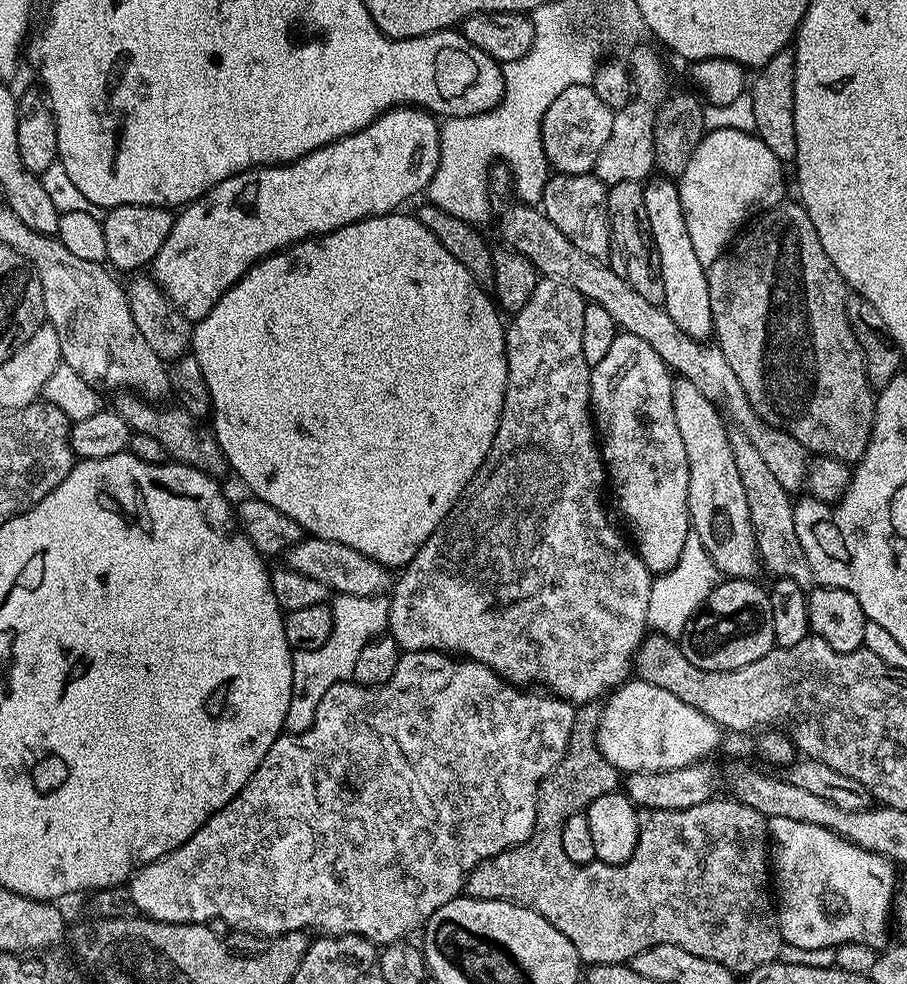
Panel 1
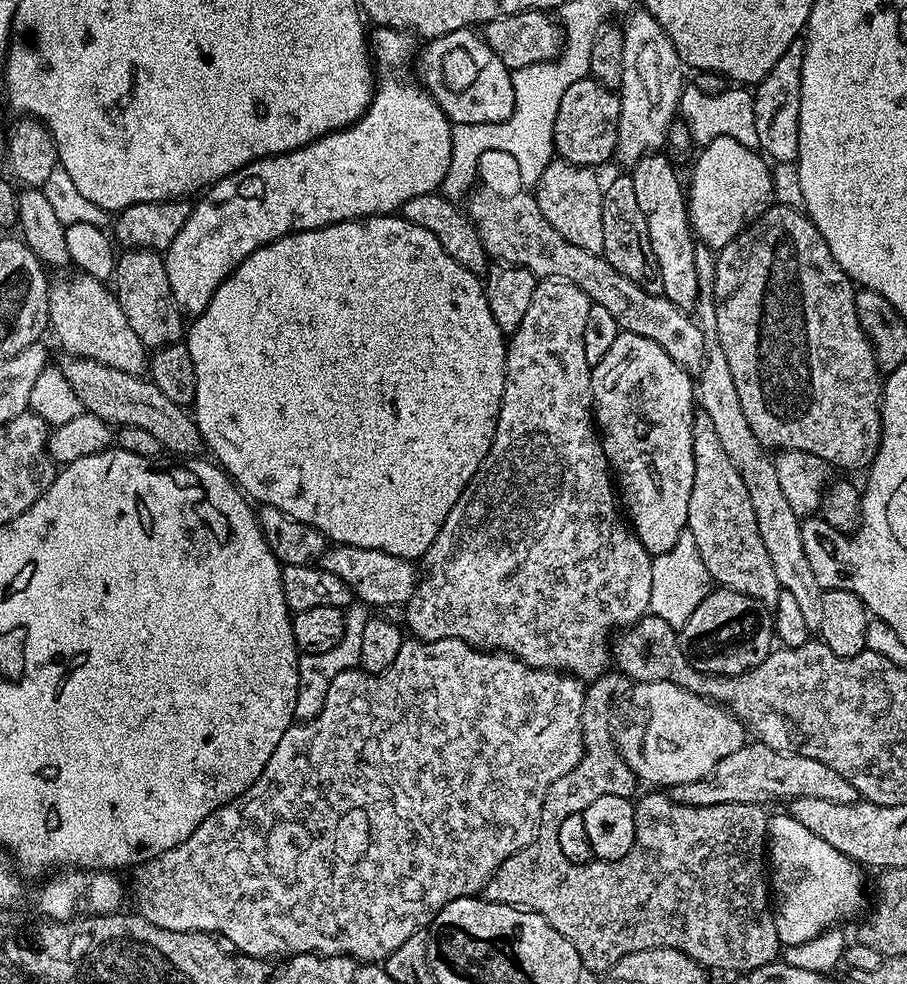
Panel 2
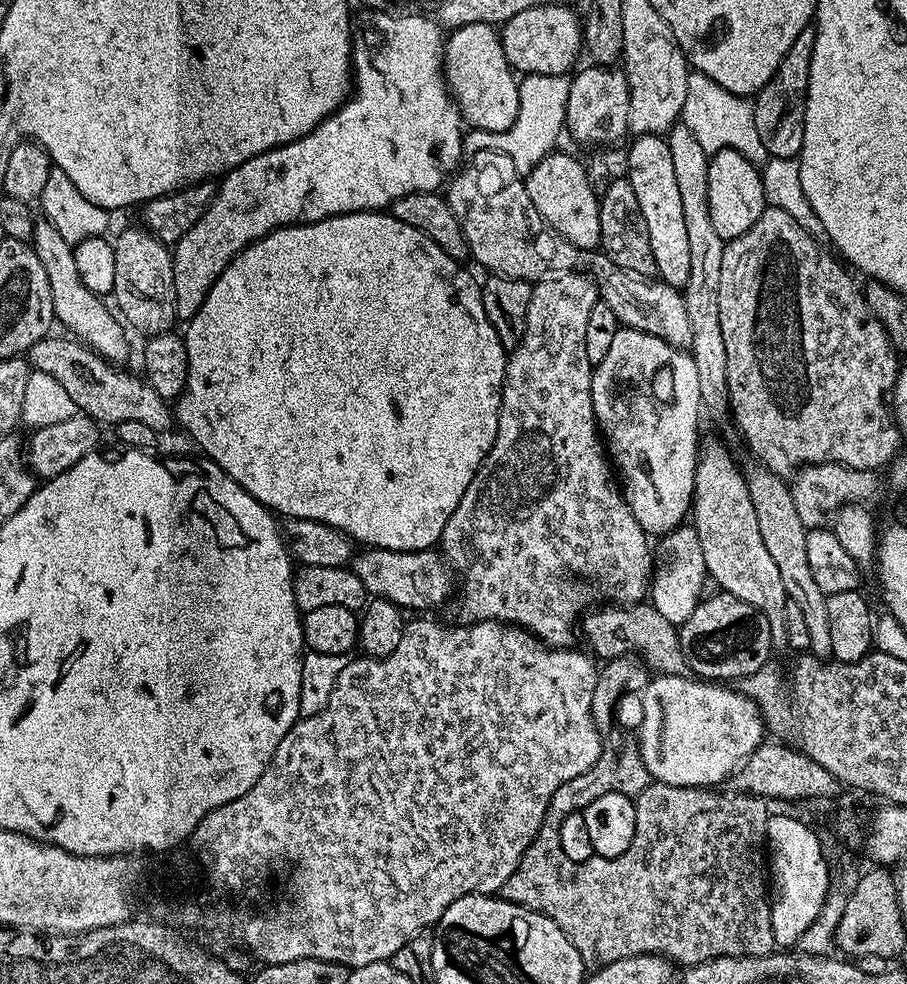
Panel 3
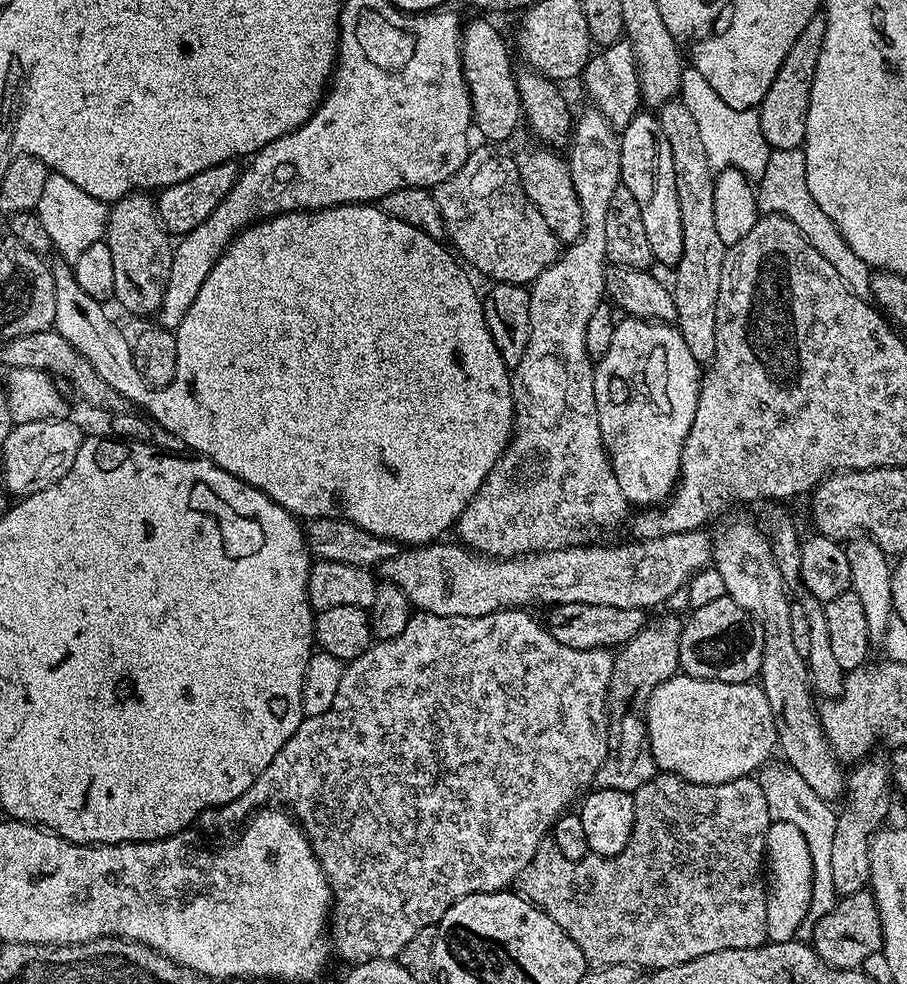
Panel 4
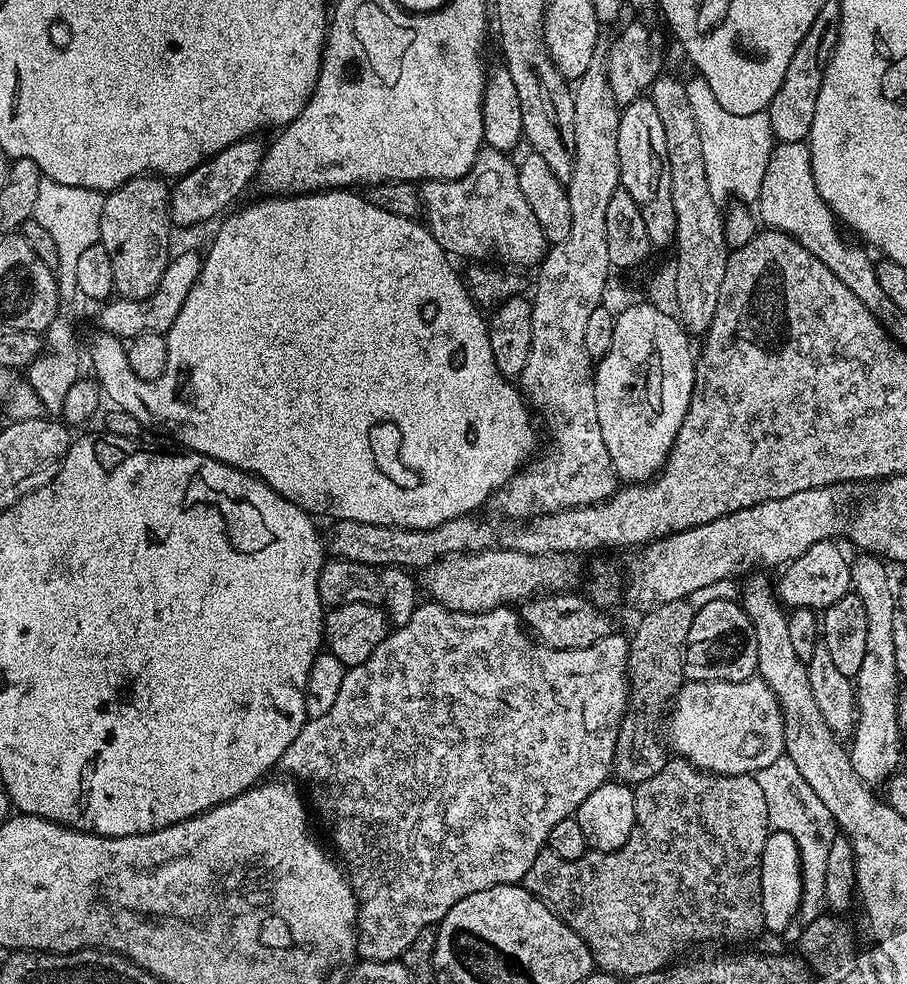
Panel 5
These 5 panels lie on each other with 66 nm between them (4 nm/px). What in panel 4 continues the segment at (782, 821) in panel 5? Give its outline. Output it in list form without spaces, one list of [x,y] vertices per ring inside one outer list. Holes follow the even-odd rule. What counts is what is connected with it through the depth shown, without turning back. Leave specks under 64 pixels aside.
[[[771,763],[759,771],[758,781],[763,787],[766,802],[772,820],[784,820],[799,828],[799,832],[806,838],[807,849],[810,850],[812,864],[811,900],[808,912],[804,916],[798,930],[801,937],[811,937],[817,922],[821,921],[836,906],[838,895],[834,886],[832,873],[833,839],[836,832],[837,811],[827,801],[818,797],[810,789],[806,780],[797,771],[787,765]]]

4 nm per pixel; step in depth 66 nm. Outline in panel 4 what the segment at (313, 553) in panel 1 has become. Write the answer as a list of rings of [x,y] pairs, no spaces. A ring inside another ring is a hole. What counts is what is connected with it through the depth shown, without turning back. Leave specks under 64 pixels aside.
[[[707,531],[666,534],[662,538],[641,540],[632,544],[620,544],[614,548],[584,548],[569,546],[553,552],[534,552],[523,556],[493,558],[477,554],[459,543],[433,542],[397,551],[394,558],[378,565],[378,572],[387,583],[398,586],[411,602],[413,609],[439,616],[485,616],[501,610],[520,610],[524,604],[541,600],[547,606],[558,604],[601,604],[619,608],[643,608],[651,610],[660,603],[671,601],[681,591],[680,587],[699,568],[709,567],[713,541]]]

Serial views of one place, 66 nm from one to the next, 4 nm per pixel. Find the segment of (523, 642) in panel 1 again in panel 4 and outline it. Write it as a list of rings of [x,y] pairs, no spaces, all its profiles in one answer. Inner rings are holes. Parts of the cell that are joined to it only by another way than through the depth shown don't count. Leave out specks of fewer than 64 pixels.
[[[589,110],[575,117],[574,131],[571,133],[572,156],[567,157],[568,168],[572,171],[572,181],[574,182],[574,192],[578,194],[578,202],[582,206],[582,222],[584,232],[578,239],[571,241],[563,249],[562,255],[555,264],[544,268],[538,279],[532,281],[530,291],[530,342],[526,342],[526,354],[522,354],[522,362],[518,362],[516,368],[511,369],[512,377],[512,438],[504,453],[498,458],[498,462],[490,470],[490,474],[482,482],[482,486],[474,494],[474,498],[462,510],[460,519],[454,525],[454,532],[457,532],[459,543],[467,546],[471,551],[493,558],[507,558],[509,556],[523,556],[534,552],[553,552],[556,548],[567,548],[581,543],[580,535],[588,532],[591,528],[616,528],[624,519],[629,519],[628,511],[630,505],[626,494],[622,494],[622,486],[618,486],[618,478],[614,474],[612,464],[608,460],[608,451],[604,449],[602,442],[602,430],[598,426],[598,410],[594,402],[594,362],[586,354],[586,322],[590,322],[590,314],[605,299],[604,274],[606,271],[606,209],[610,207],[610,198],[614,198],[614,190],[618,190],[622,185],[620,182],[620,138],[617,129],[612,127],[600,112]]]

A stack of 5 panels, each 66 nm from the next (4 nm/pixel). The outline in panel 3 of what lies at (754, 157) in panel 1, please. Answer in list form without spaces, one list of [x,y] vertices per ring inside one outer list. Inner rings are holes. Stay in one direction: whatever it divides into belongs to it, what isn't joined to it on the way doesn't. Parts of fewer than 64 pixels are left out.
[[[726,148],[710,156],[708,162],[708,209],[710,222],[725,242],[738,238],[758,222],[766,201],[761,169],[748,161],[736,149]]]

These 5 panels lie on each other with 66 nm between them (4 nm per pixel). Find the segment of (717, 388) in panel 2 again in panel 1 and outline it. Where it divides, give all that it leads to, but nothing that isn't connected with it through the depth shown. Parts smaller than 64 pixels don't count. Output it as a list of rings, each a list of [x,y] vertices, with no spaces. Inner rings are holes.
[[[729,431],[728,438],[734,450],[738,474],[742,478],[742,490],[746,490],[746,506],[750,506],[756,552],[760,556],[763,571],[773,572],[771,575],[776,578],[790,578],[790,582],[798,582],[798,586],[811,589],[814,581],[810,562],[806,562],[806,550],[802,550],[802,542],[798,542],[798,530],[794,530],[793,497],[782,490],[782,486],[774,479],[774,473],[766,467],[766,461],[758,454],[754,442],[750,442],[744,432]]]

